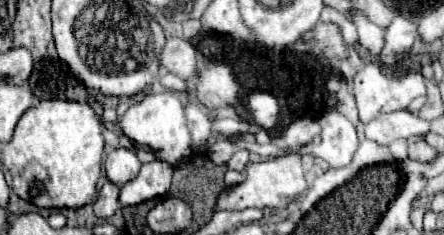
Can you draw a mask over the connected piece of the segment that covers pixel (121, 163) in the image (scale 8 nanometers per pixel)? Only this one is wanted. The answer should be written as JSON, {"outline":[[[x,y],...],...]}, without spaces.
{"outline":[[[116,148],[106,156],[106,176],[114,184],[126,184],[140,172],[140,160],[128,148]]]}

